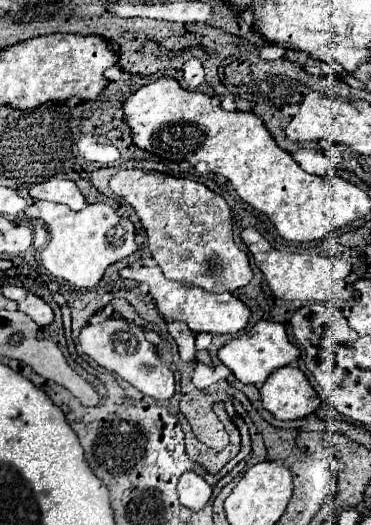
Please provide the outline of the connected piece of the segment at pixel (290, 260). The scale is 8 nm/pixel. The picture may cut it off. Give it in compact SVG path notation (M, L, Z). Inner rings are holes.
M246 227L242 231L242 241L248 251L254 255L258 269L264 273L268 287L278 299L286 301L348 301L352 293L348 291L346 277L352 273L352 263L338 259L338 257L324 257L324 255L300 255L300 253L284 253L278 249L268 247L268 241L254 229Z

